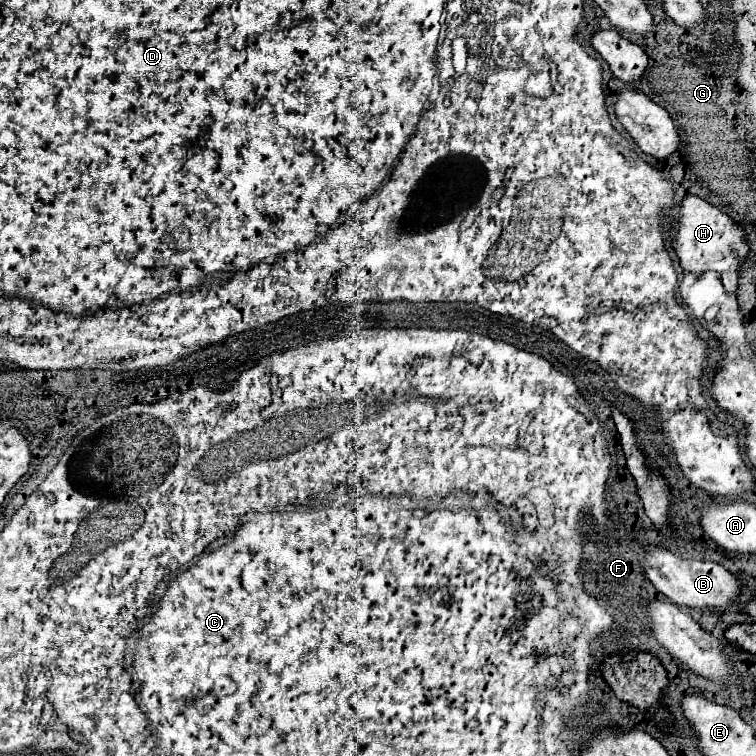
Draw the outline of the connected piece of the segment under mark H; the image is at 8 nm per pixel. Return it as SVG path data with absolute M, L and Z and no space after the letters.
M685 196L675 220L677 222L671 234L671 246L681 260L681 268L693 274L715 270L717 274L721 274L723 288L731 294L737 292L737 278L739 278L739 264L741 264L739 258L745 258L749 254L749 246L745 242L745 234L741 226L699 196Z

